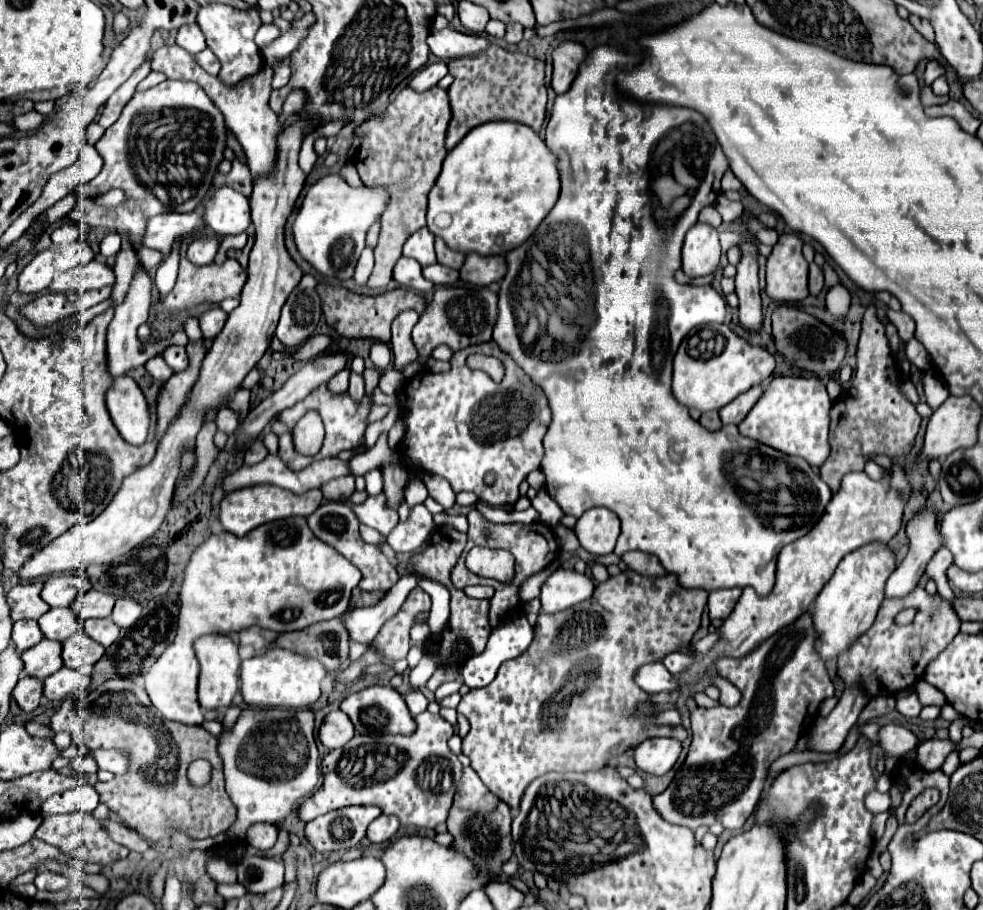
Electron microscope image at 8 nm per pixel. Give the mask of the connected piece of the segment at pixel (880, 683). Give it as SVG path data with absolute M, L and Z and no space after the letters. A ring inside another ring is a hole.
M916 588L904 600L884 600L878 616L868 632L864 632L852 646L838 658L838 674L846 684L862 682L868 696L888 696L902 688L910 688L922 678L926 664L942 652L948 642L958 634L960 620L946 600L932 598L924 588ZM904 608L916 608L916 616L910 624L896 624L896 616Z

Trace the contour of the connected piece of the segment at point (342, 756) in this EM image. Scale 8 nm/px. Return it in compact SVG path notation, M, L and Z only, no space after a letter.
M422 712L414 716L416 732L410 736L368 736L356 734L342 750L332 750L322 760L324 784L322 788L310 796L300 808L298 816L304 822L314 820L330 810L338 810L344 806L378 806L384 814L394 814L400 818L400 824L434 828L436 824L446 822L448 808L452 806L452 796L456 792L456 782L462 776L462 764L456 754L448 748L448 738L454 734L452 724L448 724L440 714Z

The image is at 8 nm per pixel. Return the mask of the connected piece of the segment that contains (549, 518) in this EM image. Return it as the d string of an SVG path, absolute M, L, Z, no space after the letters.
M540 490L538 496L532 500L532 506L538 510L540 520L548 526L556 526L558 520L564 516L564 512L560 510L560 506L548 496L546 490Z

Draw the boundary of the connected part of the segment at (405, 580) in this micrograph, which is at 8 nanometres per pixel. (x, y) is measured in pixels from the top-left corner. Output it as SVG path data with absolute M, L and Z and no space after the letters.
M408 572L386 592L386 596L378 604L366 608L352 608L344 612L342 624L348 628L350 638L362 644L372 642L380 632L382 624L396 616L396 612L400 612L412 588L416 588L416 576Z

